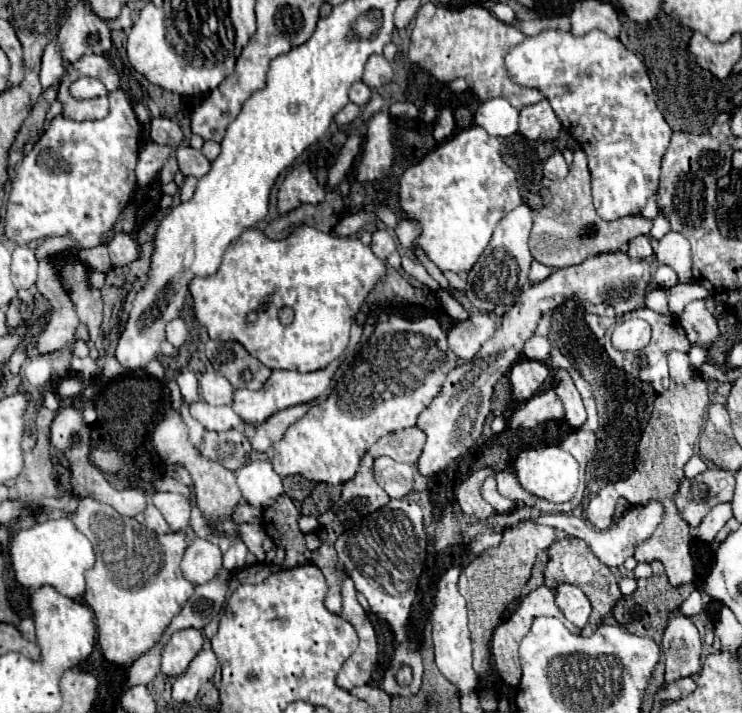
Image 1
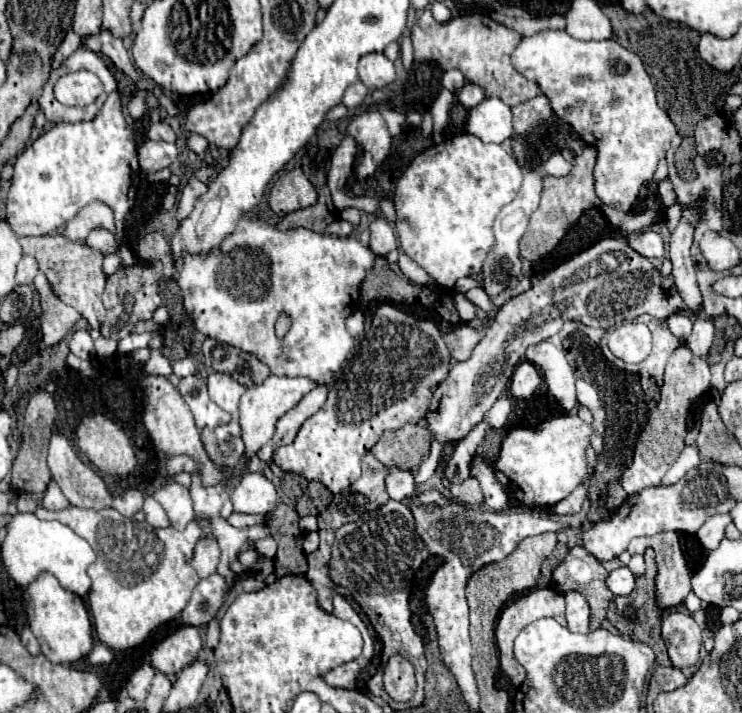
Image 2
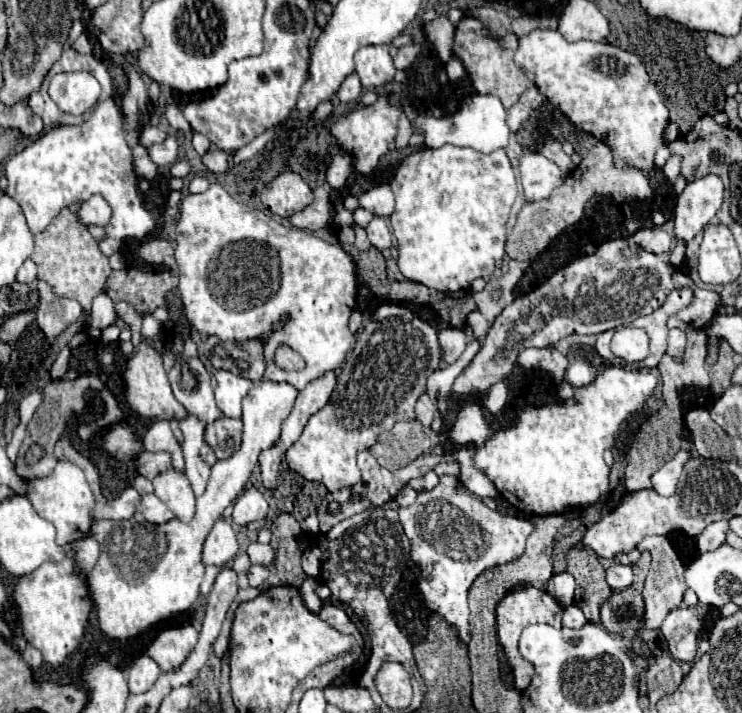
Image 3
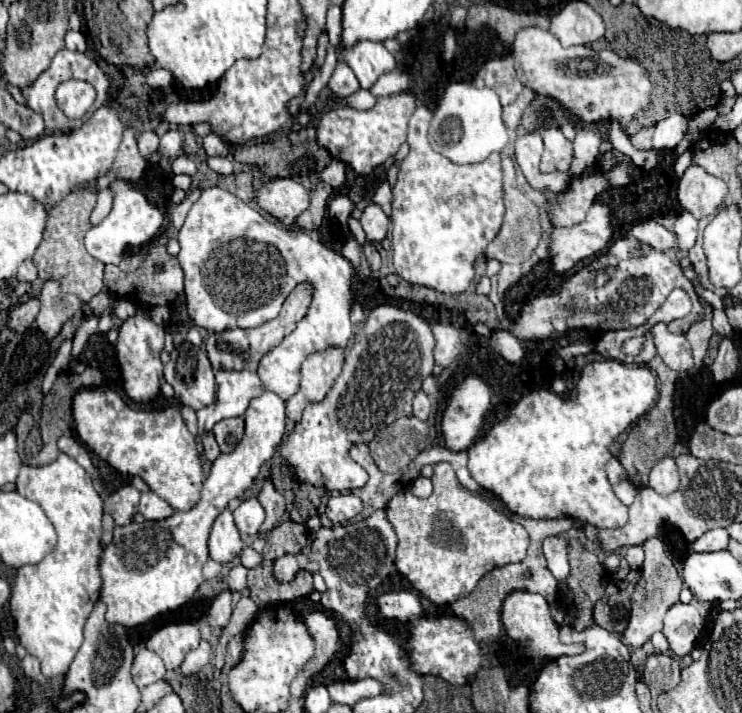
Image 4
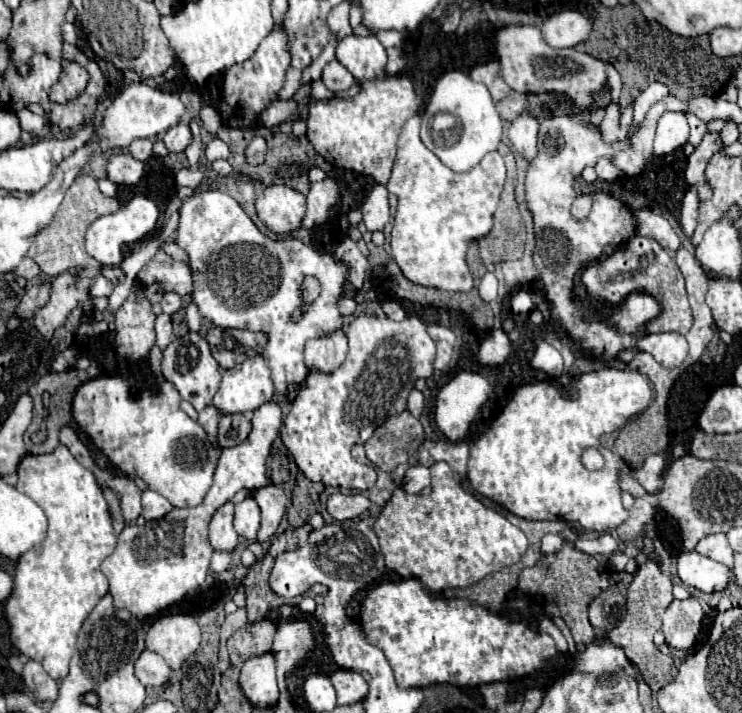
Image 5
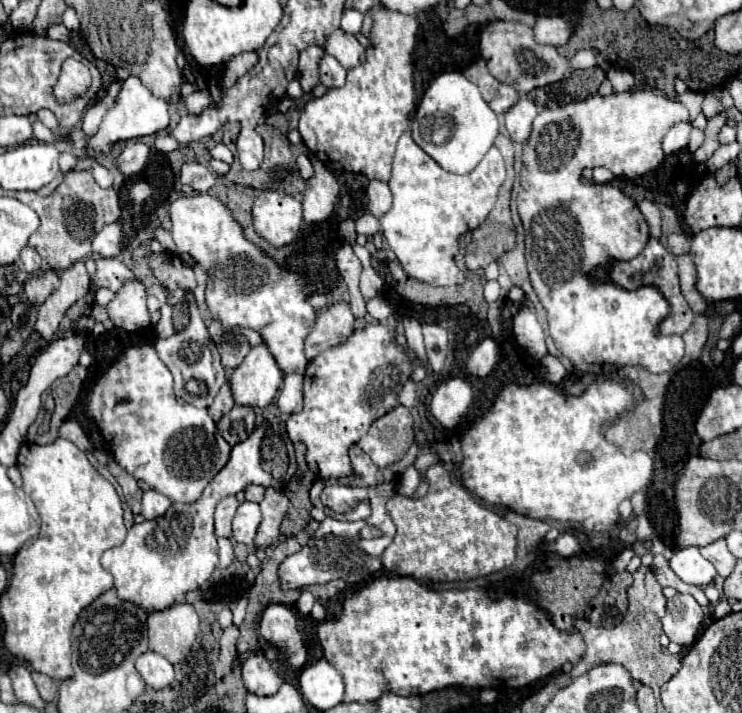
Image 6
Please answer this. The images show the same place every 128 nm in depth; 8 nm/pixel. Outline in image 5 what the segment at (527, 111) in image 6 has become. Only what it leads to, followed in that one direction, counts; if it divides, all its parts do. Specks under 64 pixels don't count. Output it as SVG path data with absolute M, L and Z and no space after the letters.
M524 112L520 116L516 116L510 122L510 142L514 146L516 152L520 152L526 160L532 160L532 156L536 154L536 134L538 134L538 120Z

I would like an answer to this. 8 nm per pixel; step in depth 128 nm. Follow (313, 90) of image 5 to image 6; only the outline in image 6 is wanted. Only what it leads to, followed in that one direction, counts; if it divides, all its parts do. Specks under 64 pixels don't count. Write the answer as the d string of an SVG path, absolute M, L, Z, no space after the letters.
M308 46L300 54L300 64L298 64L298 80L304 88L306 94L318 84L318 62L324 56L324 50L320 46Z

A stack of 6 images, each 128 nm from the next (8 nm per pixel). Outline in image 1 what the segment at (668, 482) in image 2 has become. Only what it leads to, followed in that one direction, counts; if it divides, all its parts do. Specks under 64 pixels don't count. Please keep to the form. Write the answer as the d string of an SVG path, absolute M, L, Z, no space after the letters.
M694 454L694 456L686 462L686 466L684 466L684 476L686 476L686 478L694 478L694 476L700 474L702 470L706 470L706 464L702 462L702 458L700 458L698 454Z

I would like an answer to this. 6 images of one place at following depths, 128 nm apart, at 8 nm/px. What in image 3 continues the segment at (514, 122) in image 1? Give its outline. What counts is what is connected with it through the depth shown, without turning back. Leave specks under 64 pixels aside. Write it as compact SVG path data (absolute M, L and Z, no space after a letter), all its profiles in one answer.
M470 94L464 98L454 114L446 114L442 118L426 116L426 118L416 118L414 120L424 132L426 132L426 146L428 148L442 148L446 144L458 146L458 148L472 148L482 154L490 154L498 148L508 146L508 136L510 130L506 126L506 110L500 102L498 96L492 94Z

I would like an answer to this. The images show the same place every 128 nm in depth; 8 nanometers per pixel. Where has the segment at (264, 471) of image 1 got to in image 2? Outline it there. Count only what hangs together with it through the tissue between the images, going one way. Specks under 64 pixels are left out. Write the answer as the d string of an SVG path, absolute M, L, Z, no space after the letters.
M246 472L232 494L234 512L238 514L270 514L276 508L276 490L262 474Z

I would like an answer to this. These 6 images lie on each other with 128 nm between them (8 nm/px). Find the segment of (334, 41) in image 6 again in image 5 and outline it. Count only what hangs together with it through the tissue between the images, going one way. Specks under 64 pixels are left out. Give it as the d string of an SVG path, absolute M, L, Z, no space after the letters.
M374 36L342 38L336 48L336 58L356 80L372 80L386 68L386 50Z

